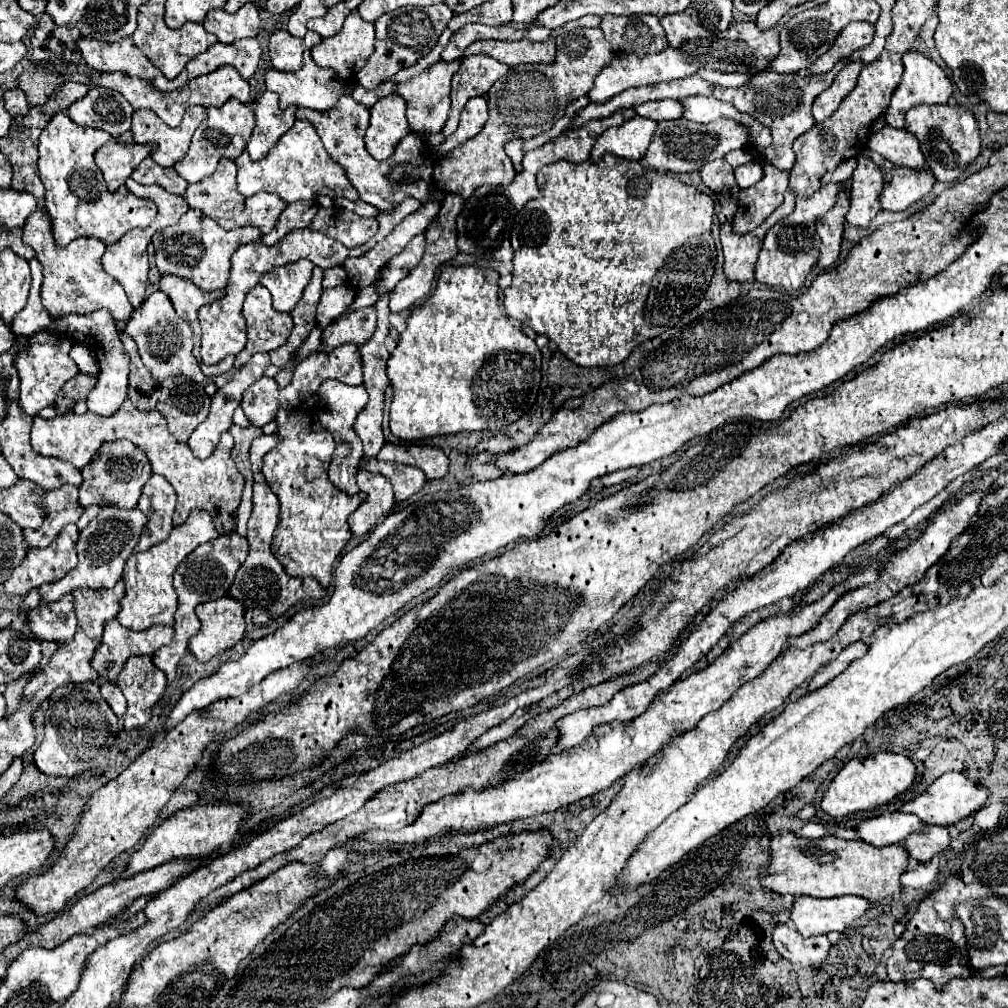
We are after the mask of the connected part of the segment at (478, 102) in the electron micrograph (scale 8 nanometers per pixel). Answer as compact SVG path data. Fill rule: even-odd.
M481 96L479 98L471 98L467 102L467 106L463 108L463 112L461 112L459 128L451 136L447 136L445 142L441 144L443 146L443 154L451 152L459 144L463 144L469 138L473 138L483 128L485 122L487 122L487 102L485 102L485 98L481 98Z

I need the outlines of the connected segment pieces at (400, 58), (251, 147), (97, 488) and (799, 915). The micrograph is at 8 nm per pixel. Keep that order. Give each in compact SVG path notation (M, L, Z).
M445 4L427 6L423 10L407 8L407 10L393 10L391 14L383 14L383 18L375 22L375 52L369 56L367 64L359 70L357 82L365 90L375 90L387 78L397 74L401 68L407 68L419 58L427 56L431 48L437 44L441 32L447 28L447 22L451 18L453 18L453 10L447 8Z
M265 92L255 108L255 120L257 124L253 136L249 138L247 152L253 160L261 160L279 142L279 138L293 126L295 106L289 106L287 110L279 110L277 94Z
M117 440L101 444L91 462L85 468L81 468L81 476L83 484L79 488L79 504L83 508L97 504L97 506L115 506L119 510L131 510L137 506L141 488L151 476L151 466L147 462L147 456L141 450L137 450L131 442Z
M797 896L791 912L791 920L797 930L809 938L829 932L845 932L863 918L871 908L871 902L861 896L837 896L837 898L811 898Z

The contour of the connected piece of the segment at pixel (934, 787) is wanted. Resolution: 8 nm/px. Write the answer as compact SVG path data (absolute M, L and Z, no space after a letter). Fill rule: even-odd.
M947 772L941 778L937 778L921 796L903 804L901 810L907 814L919 816L925 824L951 826L951 824L957 824L961 820L967 820L977 810L981 810L985 806L987 798L989 798L989 790L985 786L977 786L971 778L967 778L961 772Z

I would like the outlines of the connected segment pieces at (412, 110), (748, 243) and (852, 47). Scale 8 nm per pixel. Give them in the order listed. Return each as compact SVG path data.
M441 60L435 66L431 66L425 74L419 74L397 86L397 94L407 102L407 120L409 120L411 132L415 132L415 134L425 132L425 136L429 136L429 134L439 134L443 130L447 112L451 108L451 100L449 100L451 78L459 70L459 64L461 64L461 60L455 60L455 62Z
M787 194L787 202L791 208L785 210L787 204L783 204L779 210L775 210L769 220L765 220L757 230L747 234L721 234L721 246L725 256L725 276L733 282L753 282L753 266L757 262L757 254L761 250L761 242L765 232L785 214L793 210L793 194Z
M853 22L853 24L845 26L843 32L833 42L833 46L819 60L815 60L807 68L807 72L809 74L825 74L825 72L829 72L839 60L843 60L851 52L867 46L871 42L871 38L873 38L873 30L875 28L871 24L867 24L867 22L861 22L861 24Z

